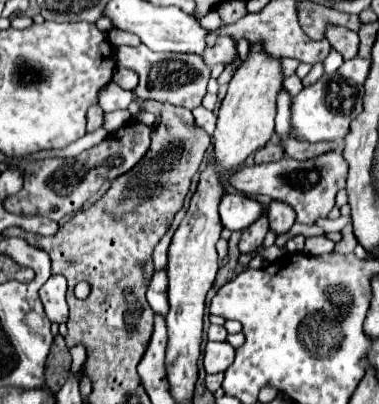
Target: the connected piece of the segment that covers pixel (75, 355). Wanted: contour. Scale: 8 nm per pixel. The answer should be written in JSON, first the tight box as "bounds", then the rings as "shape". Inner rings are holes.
{"bounds":[69,344,86,379],"shape":[[[79,344],[76,345],[75,347],[72,347],[69,351],[72,357],[70,372],[77,376],[78,379],[80,379],[81,374],[79,370],[86,359],[86,351],[84,347]]]}

